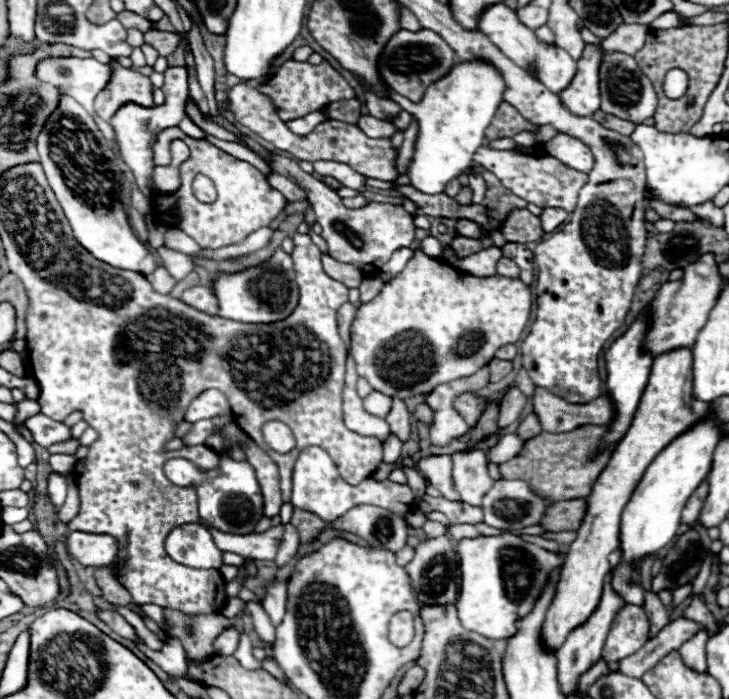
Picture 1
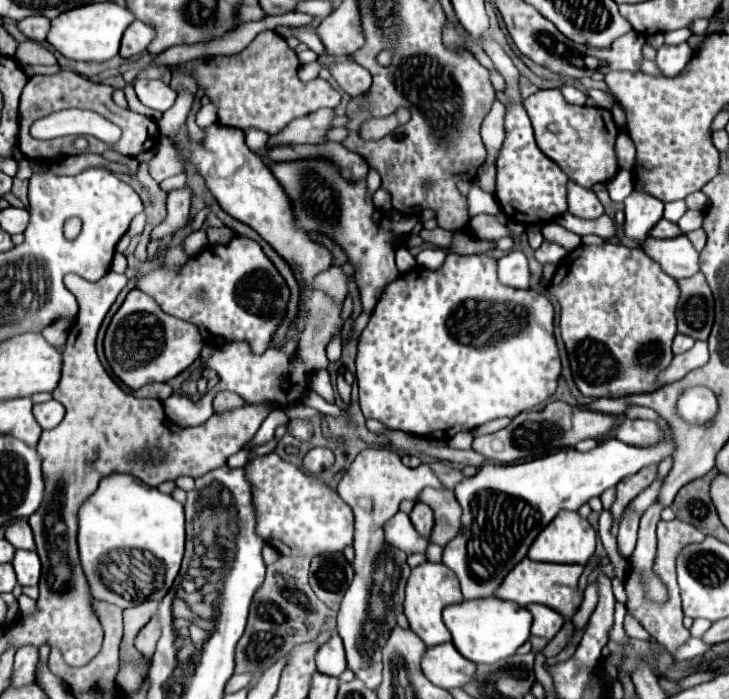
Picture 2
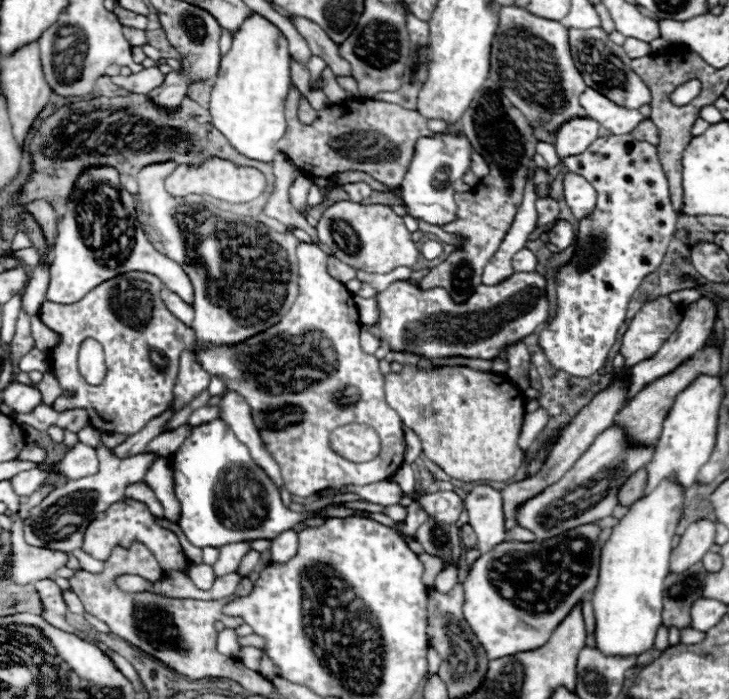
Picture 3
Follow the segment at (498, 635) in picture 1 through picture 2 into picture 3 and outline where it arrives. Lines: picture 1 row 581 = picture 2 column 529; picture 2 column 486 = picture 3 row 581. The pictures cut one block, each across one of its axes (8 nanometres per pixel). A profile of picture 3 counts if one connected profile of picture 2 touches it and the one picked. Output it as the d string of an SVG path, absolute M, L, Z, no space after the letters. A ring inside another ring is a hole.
M586 524L574 528L574 532L562 532L562 536L554 536L554 540L502 542L470 566L470 574L464 580L464 618L486 648L490 660L544 646L568 612L596 588L600 570L598 532L600 528L594 524Z

